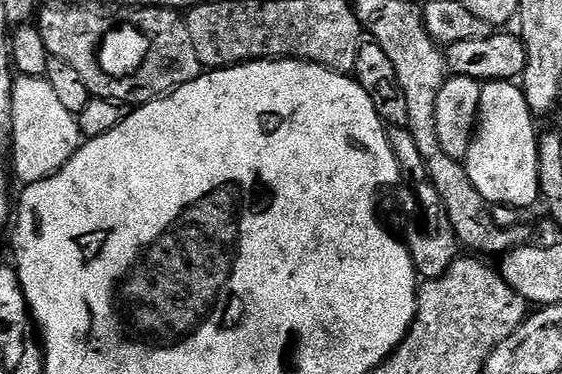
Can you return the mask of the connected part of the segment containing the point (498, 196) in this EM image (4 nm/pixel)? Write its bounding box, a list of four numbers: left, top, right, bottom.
[463,81,541,208]

